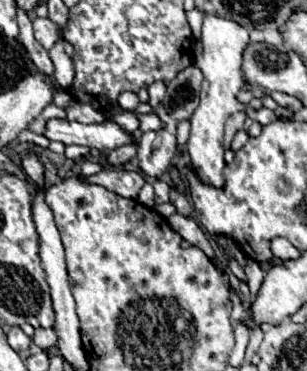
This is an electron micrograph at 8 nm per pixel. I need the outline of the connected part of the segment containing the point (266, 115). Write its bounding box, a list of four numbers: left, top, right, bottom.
[188,16,277,188]

